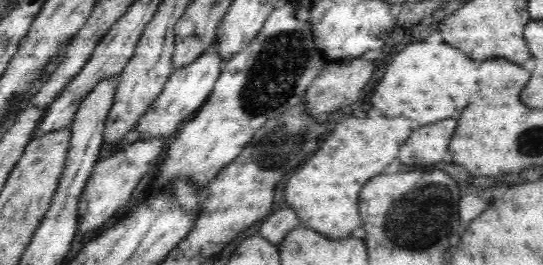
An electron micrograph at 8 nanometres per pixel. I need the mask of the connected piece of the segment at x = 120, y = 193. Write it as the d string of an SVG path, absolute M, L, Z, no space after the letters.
M163 137L137 139L134 143L119 148L113 155L100 159L95 164L95 168L79 200L77 236L83 234L83 232L89 232L93 228L103 226L121 206L125 206L129 202L129 198L133 196L137 184L147 174L151 164L165 152L165 142L163 140Z

